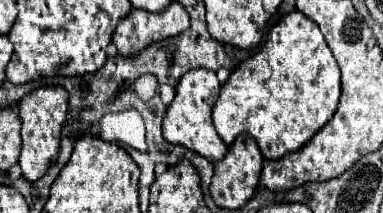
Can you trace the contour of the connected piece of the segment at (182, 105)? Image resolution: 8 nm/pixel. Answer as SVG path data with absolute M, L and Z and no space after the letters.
M196 68L192 72L186 72L180 78L180 84L176 86L176 98L166 108L164 138L170 144L180 144L184 148L192 148L200 156L210 158L214 162L220 160L220 156L226 154L228 146L214 132L214 124L212 124L212 108L214 108L214 102L218 98L218 92L220 92L220 82L218 82L214 70Z

